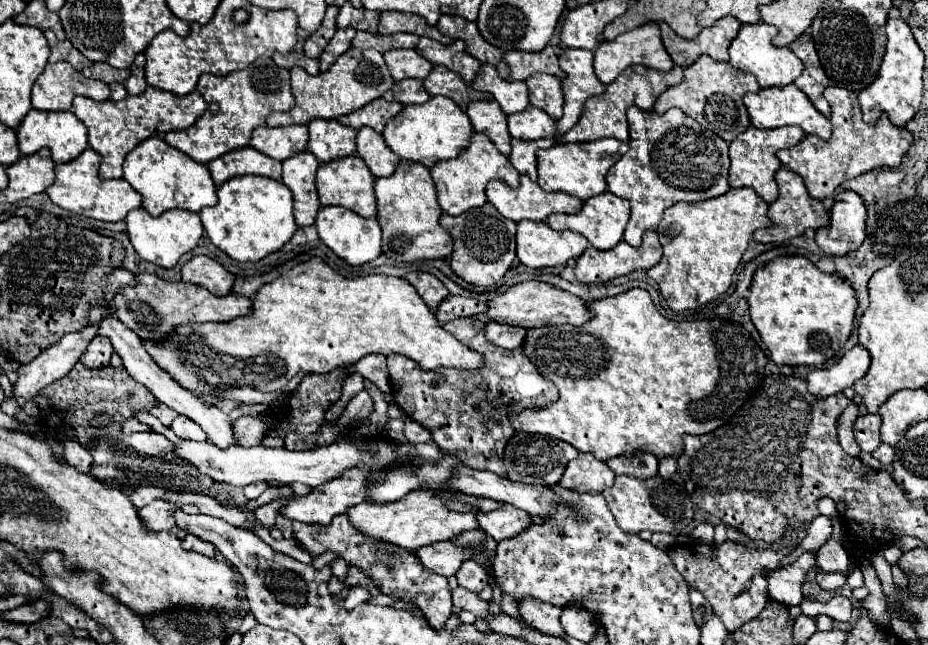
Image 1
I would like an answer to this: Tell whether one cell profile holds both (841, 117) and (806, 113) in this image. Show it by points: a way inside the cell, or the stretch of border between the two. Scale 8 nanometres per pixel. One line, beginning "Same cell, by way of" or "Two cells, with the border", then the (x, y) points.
Two cells, with the border (807, 134), (818, 136), (820, 139), (823, 139), (824, 141), (830, 139), (830, 137), (832, 136), (833, 129), (829, 118)

